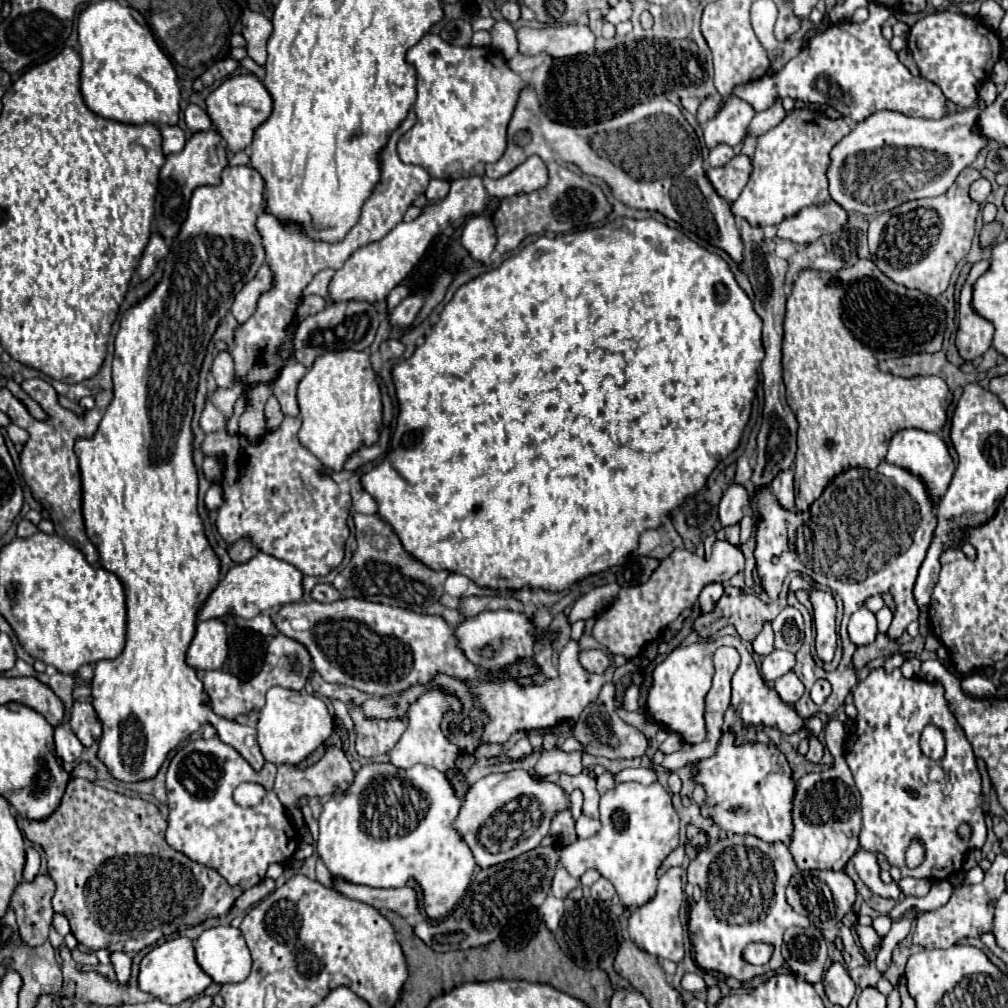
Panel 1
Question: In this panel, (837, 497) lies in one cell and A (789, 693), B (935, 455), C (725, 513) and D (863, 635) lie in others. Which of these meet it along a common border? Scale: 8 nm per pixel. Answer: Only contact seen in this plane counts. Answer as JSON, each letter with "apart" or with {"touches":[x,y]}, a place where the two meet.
{"A":{"touches":[802,684]},"B":{"touches":[914,474]},"C":{"touches":[752,501]},"D":{"touches":[847,626]}}

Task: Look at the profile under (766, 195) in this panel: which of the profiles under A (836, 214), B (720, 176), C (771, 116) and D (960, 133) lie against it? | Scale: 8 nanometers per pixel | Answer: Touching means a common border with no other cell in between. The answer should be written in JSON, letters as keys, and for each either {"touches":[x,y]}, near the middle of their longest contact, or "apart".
{"A":{"touches":[801,209]},"B":{"touches":[746,182]},"C":{"touches":[773,127]},"D":{"touches":[829,161]}}

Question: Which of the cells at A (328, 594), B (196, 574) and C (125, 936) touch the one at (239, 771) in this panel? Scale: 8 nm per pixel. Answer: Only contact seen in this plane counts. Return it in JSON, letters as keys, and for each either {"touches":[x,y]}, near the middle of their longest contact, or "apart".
{"A":"apart","B":{"touches":[240,754]},"C":{"touches":[196,861]}}

